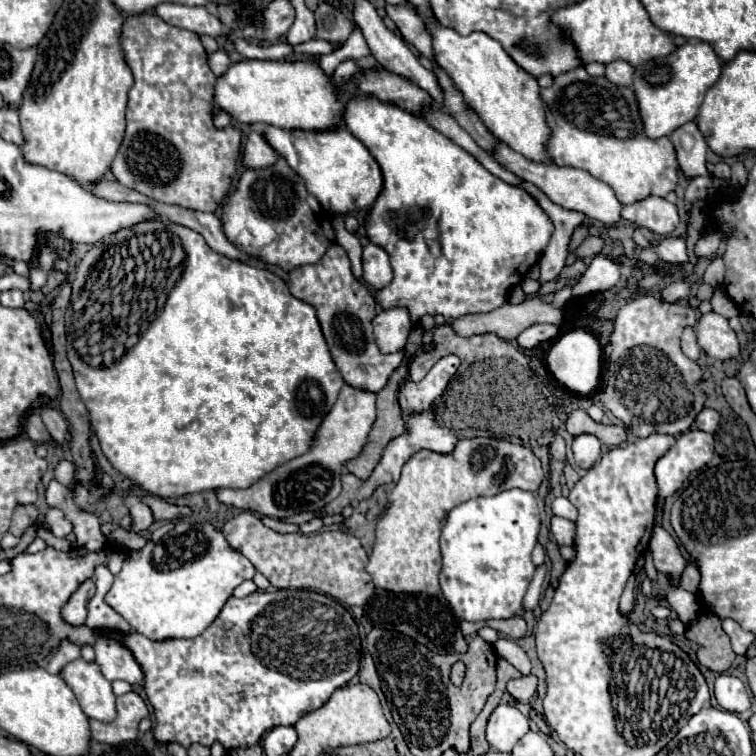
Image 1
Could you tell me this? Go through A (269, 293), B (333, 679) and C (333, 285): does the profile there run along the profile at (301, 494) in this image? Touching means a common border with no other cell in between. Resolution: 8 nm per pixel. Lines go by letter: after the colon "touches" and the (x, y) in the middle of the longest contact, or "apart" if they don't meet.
A: touches (291, 458)
B: apart
C: touches (360, 387)

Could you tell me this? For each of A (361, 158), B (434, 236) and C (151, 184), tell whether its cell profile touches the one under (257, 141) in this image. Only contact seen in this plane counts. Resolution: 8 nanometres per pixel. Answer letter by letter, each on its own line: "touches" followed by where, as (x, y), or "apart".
A: touches (269, 142)
B: apart
C: touches (240, 155)

